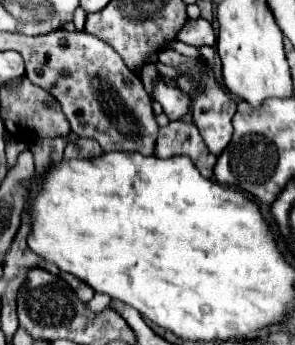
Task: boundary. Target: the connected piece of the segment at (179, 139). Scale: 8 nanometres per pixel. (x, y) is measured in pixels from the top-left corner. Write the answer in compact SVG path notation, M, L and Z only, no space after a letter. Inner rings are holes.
M171 121L167 127L159 127L159 137L155 143L157 157L185 155L189 157L203 177L213 177L213 167L217 157L205 147L197 127L185 121Z

